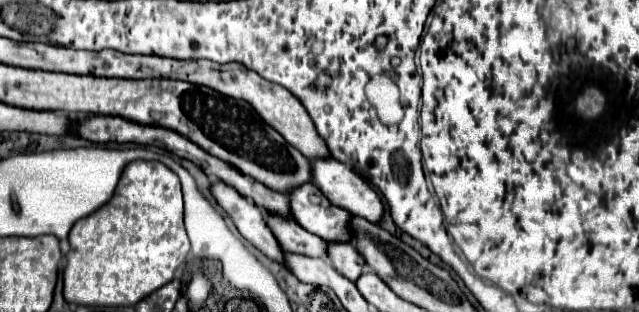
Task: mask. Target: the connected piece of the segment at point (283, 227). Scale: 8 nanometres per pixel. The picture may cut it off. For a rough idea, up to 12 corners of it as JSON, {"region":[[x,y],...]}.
{"region":[[268,214],[284,252],[322,258],[328,244],[296,220]]}

